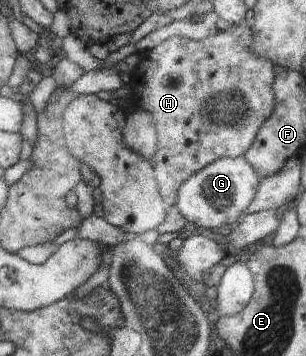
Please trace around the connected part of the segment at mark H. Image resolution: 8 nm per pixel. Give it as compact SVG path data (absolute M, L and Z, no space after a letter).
M249 22L233 24L230 29L220 30L220 33L204 41L180 36L169 37L154 47L152 53L158 55L154 61L148 61L150 55L144 43L136 46L137 54L132 61L127 84L136 96L138 109L152 117L152 125L155 125L156 133L159 133L159 145L151 160L160 193L170 207L175 205L179 189L200 169L220 158L244 157L275 107L272 83L280 75L280 69L276 69L268 57L258 57L252 51L250 45L253 36Z

